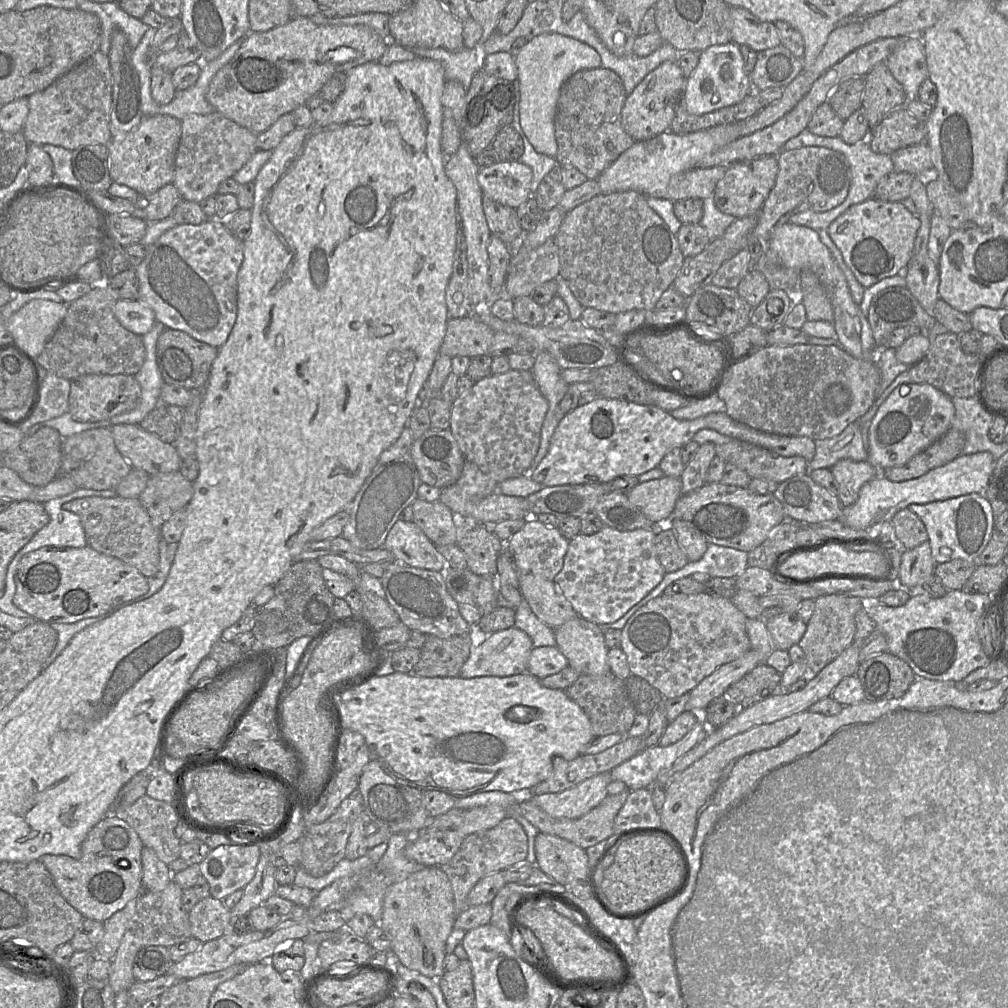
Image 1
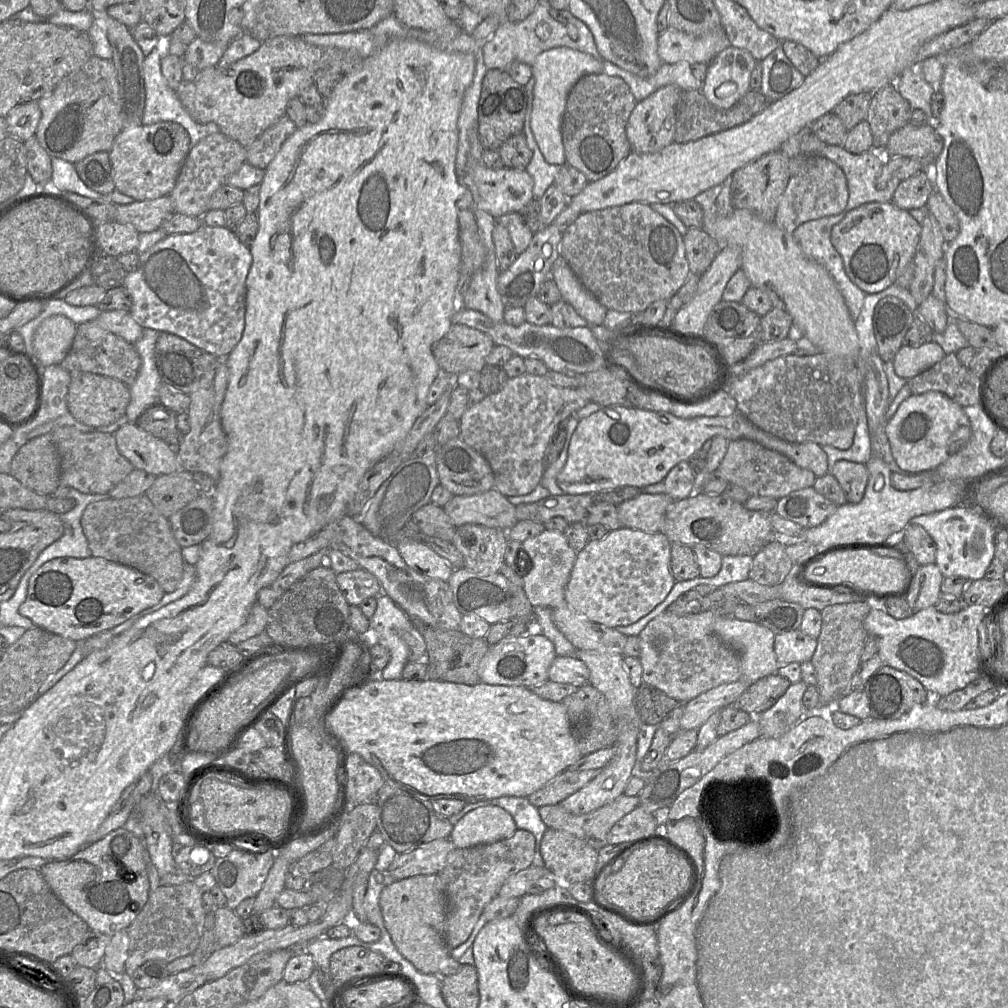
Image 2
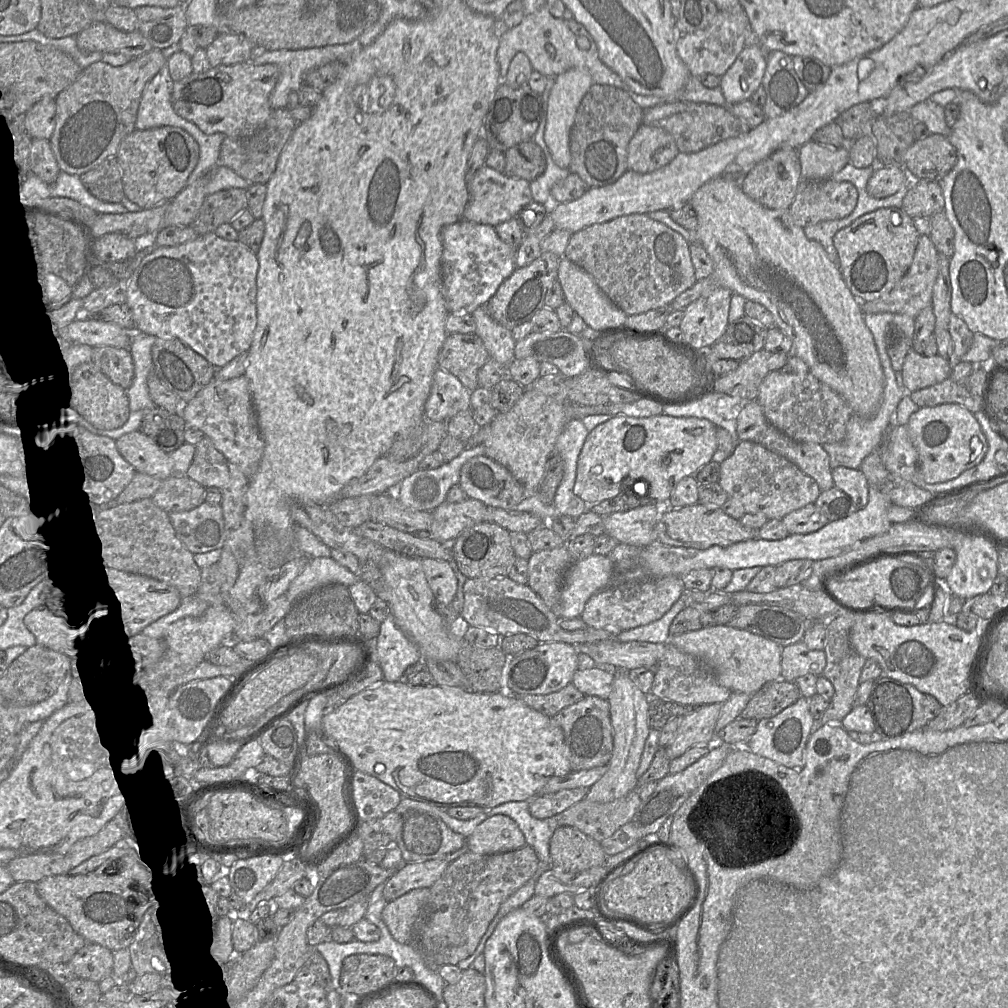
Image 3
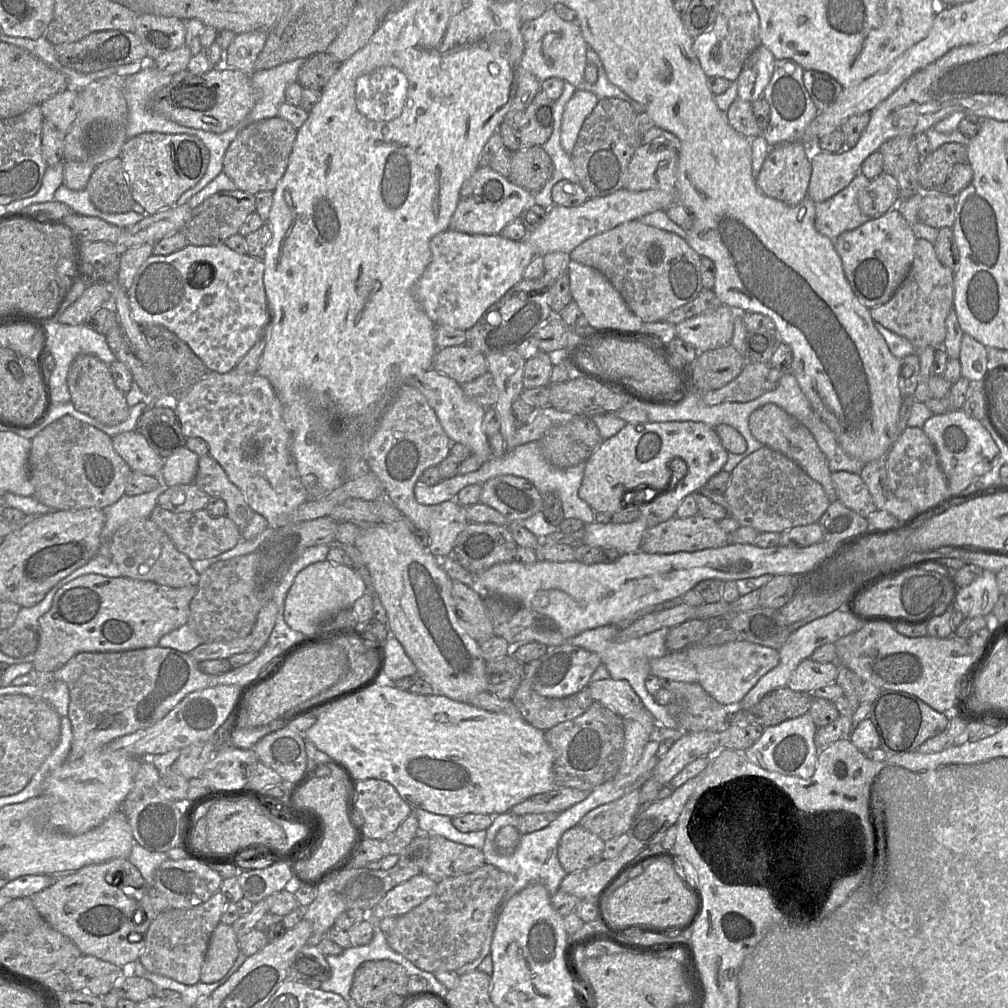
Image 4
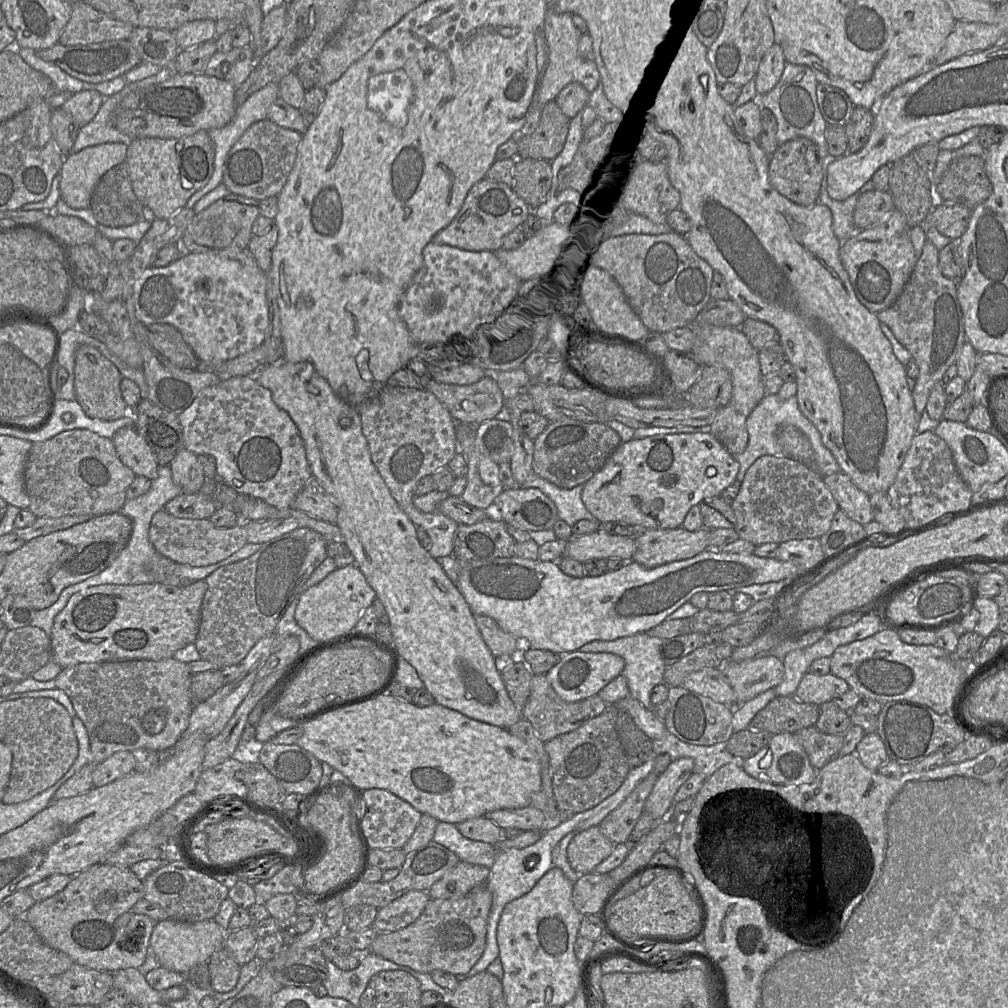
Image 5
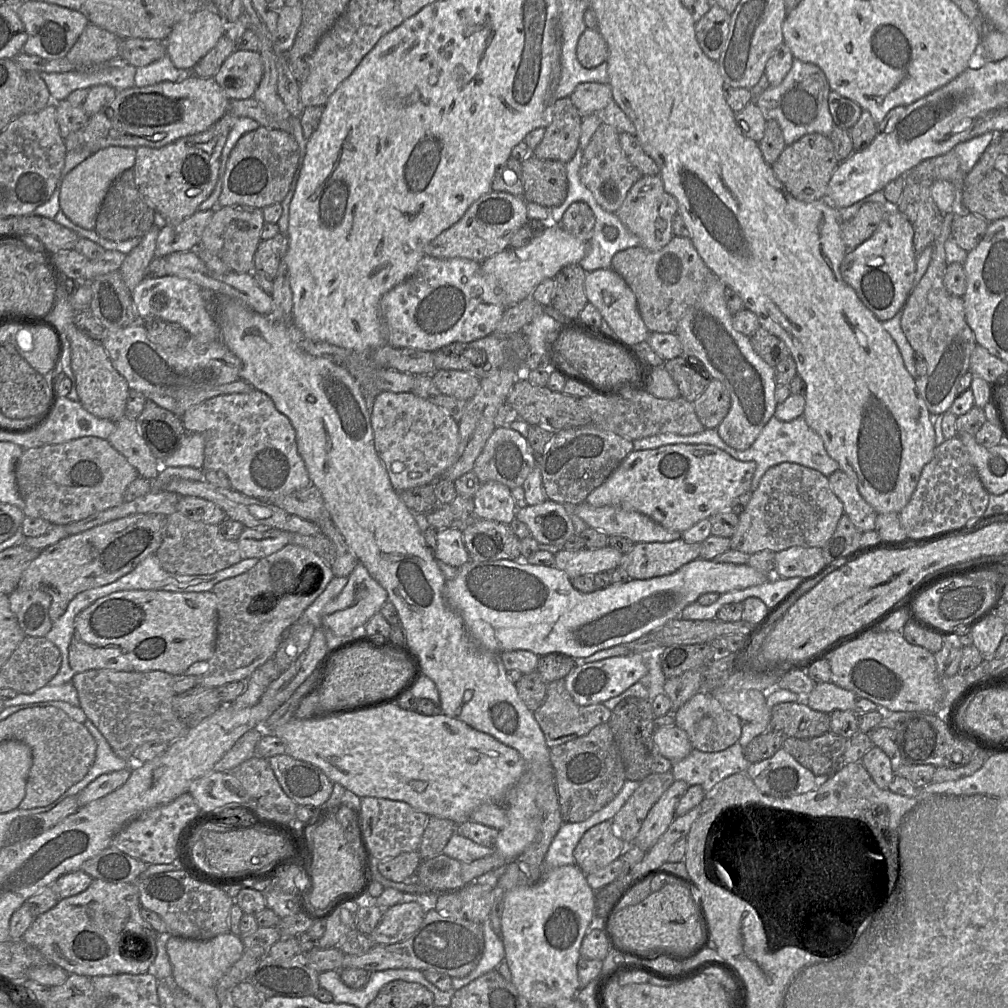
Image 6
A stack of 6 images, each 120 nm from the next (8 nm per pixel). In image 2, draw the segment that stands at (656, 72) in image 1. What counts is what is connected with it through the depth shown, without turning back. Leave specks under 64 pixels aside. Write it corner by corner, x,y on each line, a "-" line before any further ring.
669,84
636,103
626,125
626,136
631,151
638,154
655,153
674,142
676,105
681,92
679,87

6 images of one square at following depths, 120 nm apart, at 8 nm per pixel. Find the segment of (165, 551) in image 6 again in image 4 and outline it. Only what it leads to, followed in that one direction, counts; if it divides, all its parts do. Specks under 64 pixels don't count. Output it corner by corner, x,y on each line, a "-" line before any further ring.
156,506
150,519
166,533
175,547
191,561
216,557
234,548
242,539
242,531
228,516
212,517
206,509
174,513

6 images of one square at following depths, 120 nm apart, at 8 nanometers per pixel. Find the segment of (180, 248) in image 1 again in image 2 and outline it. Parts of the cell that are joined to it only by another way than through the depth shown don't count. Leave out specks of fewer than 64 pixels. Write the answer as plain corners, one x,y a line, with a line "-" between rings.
202,225
192,233
167,235
141,253
136,269
127,274
122,286
132,302
130,313
143,328
175,334
218,358
226,358
244,331
246,278
251,264
249,247
230,228

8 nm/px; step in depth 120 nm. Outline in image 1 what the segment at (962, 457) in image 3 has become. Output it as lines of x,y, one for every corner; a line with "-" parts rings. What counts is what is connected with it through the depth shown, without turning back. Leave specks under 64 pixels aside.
927,383
901,384
877,410
868,431
867,461
874,467
890,468
907,463
951,428
955,407
951,398

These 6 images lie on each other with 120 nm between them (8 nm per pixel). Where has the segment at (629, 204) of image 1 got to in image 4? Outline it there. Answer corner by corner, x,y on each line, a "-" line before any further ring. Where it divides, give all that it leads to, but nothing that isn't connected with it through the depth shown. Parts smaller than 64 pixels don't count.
632,220
623,223
604,233
592,236
574,248
569,255
570,259
573,261
585,266
589,266
601,272
622,295
630,310
644,323
663,321
671,312
694,300
703,289
700,269
701,257
688,245
687,241
683,240
674,233
645,225
639,220

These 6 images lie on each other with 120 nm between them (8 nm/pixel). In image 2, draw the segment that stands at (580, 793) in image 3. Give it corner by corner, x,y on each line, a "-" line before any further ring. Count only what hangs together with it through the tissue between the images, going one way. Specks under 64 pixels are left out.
567,769
543,788
531,794
528,799
538,809
546,805
558,805
592,781
600,771
596,769
582,771

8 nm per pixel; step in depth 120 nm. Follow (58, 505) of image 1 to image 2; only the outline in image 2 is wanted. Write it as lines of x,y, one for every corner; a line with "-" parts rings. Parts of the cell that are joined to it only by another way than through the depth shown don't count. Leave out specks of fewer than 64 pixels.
74,488
68,491
68,497
75,500
75,507
60,514
64,533
57,541
49,545
36,559
31,567
31,575
47,561
59,557
88,558
92,556
87,538
81,525
84,509
92,502
107,500
107,494
84,494

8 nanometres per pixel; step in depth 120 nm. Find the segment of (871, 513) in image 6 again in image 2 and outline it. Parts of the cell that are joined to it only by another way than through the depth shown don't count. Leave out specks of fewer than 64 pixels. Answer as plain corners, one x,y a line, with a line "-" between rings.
839,460
834,465
832,475
845,491
848,503
861,502
869,479
866,464

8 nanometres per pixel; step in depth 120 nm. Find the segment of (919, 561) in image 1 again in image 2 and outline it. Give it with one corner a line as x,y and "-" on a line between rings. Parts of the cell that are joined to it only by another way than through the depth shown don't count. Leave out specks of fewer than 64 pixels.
936,563
920,565
913,574
906,597
914,612
936,606
941,596
943,575

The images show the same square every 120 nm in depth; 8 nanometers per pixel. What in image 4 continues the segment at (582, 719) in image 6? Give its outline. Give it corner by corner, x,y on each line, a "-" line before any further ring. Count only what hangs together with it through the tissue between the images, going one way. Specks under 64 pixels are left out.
525,678
511,701
524,720
543,732
582,715
594,702
587,688
564,698
542,696

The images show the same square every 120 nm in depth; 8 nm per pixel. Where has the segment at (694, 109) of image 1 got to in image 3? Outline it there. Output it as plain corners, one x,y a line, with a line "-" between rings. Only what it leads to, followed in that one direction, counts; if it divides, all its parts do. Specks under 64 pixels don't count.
759,46
745,47
735,62
720,77
719,87
723,93
726,106
748,100
762,85
767,57

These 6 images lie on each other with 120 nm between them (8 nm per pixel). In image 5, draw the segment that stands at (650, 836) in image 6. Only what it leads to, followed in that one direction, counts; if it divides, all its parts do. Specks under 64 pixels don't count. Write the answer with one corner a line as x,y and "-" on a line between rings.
689,757
672,760
658,779
647,798
644,810
655,821
666,818
671,812
674,797
681,785
694,772
694,760

